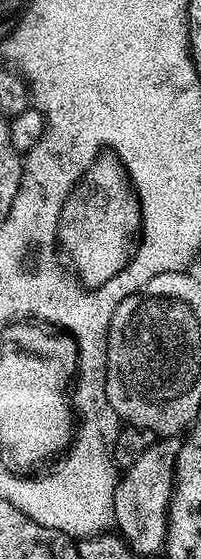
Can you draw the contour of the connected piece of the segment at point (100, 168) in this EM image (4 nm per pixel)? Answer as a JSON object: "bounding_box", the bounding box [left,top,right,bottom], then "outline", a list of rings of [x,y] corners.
{"bounding_box":[57,151,141,289],"outline":[[[109,151],[102,152],[61,209],[61,218],[57,224],[60,252],[82,286],[97,289],[107,283],[111,275],[123,271],[133,256],[140,231],[141,202],[137,200],[129,174],[116,155]]]}

